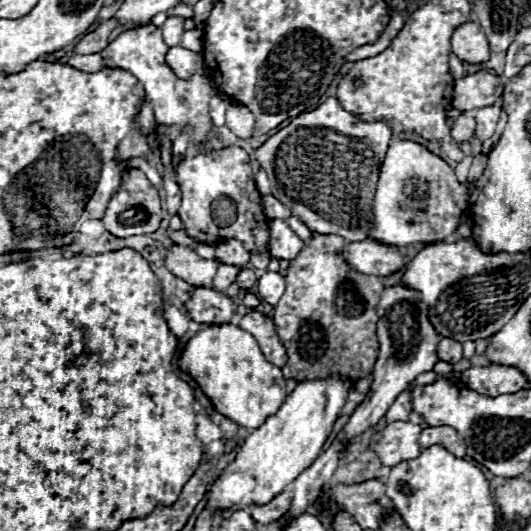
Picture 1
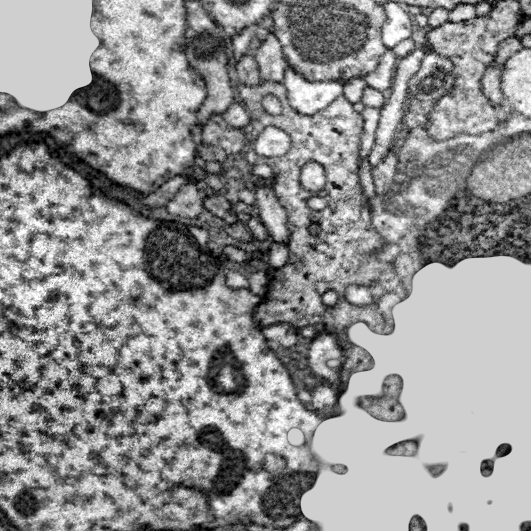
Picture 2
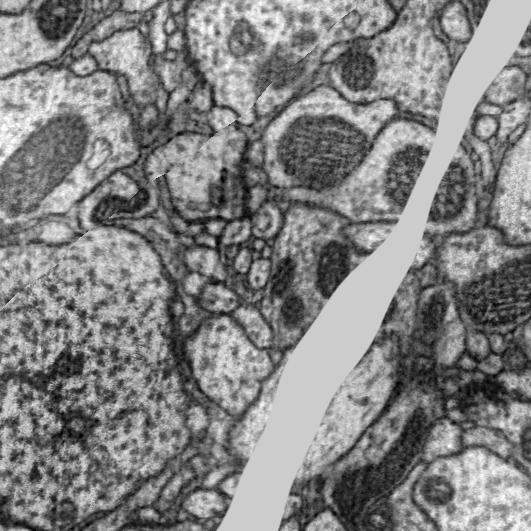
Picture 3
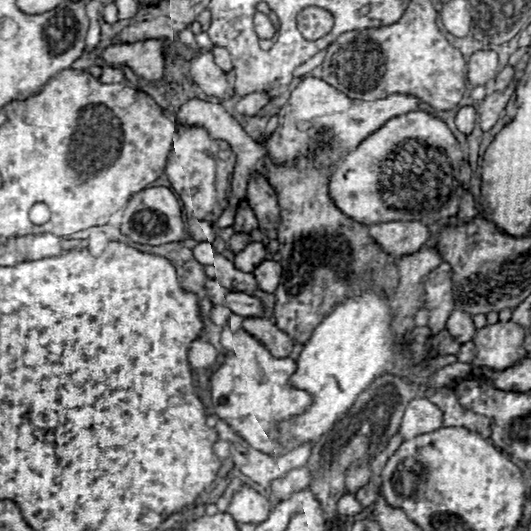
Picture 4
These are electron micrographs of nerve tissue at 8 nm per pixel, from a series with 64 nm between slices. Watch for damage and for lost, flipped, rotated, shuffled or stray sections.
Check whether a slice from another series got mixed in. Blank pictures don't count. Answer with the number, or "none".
2

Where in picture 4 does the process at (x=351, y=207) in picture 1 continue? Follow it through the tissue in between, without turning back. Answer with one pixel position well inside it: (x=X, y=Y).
(x=318, y=125)

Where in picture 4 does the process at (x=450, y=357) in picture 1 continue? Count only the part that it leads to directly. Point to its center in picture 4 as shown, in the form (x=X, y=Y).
(x=462, y=328)

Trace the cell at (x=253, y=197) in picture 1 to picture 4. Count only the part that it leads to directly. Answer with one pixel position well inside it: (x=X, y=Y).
(x=204, y=168)

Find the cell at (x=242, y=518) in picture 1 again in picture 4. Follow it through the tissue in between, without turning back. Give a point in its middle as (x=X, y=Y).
(x=221, y=529)

